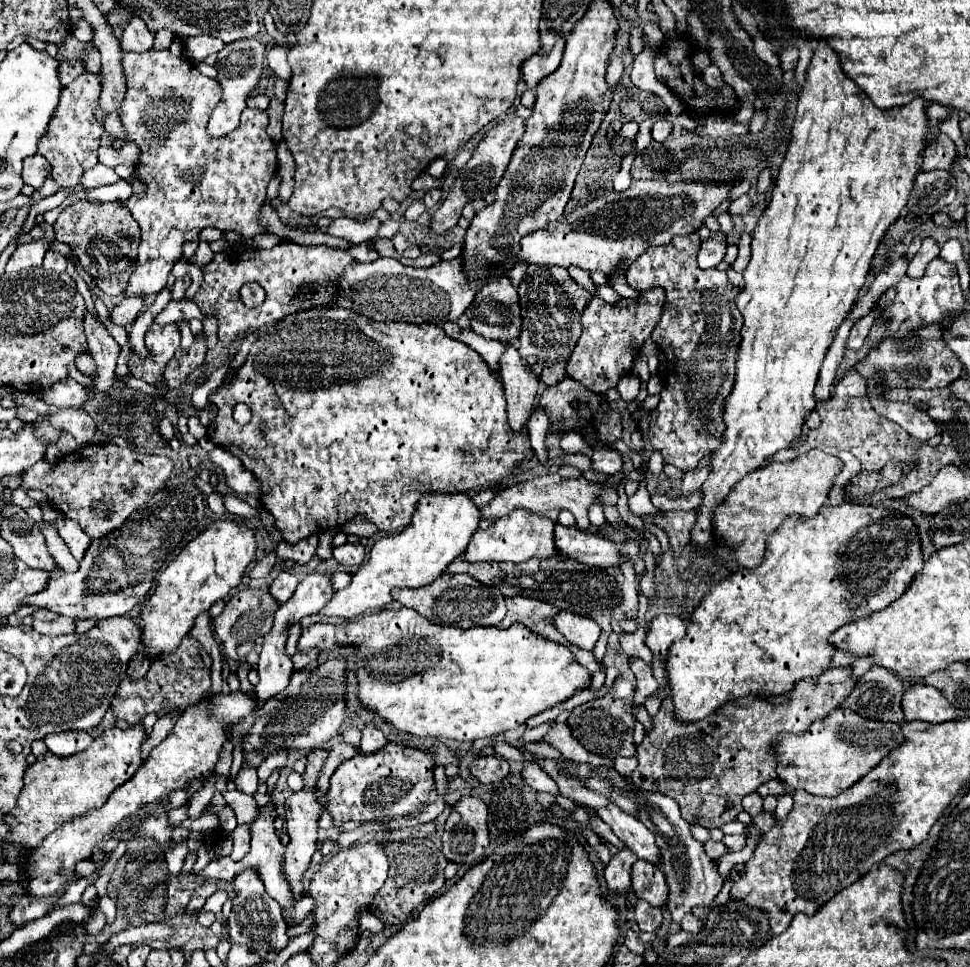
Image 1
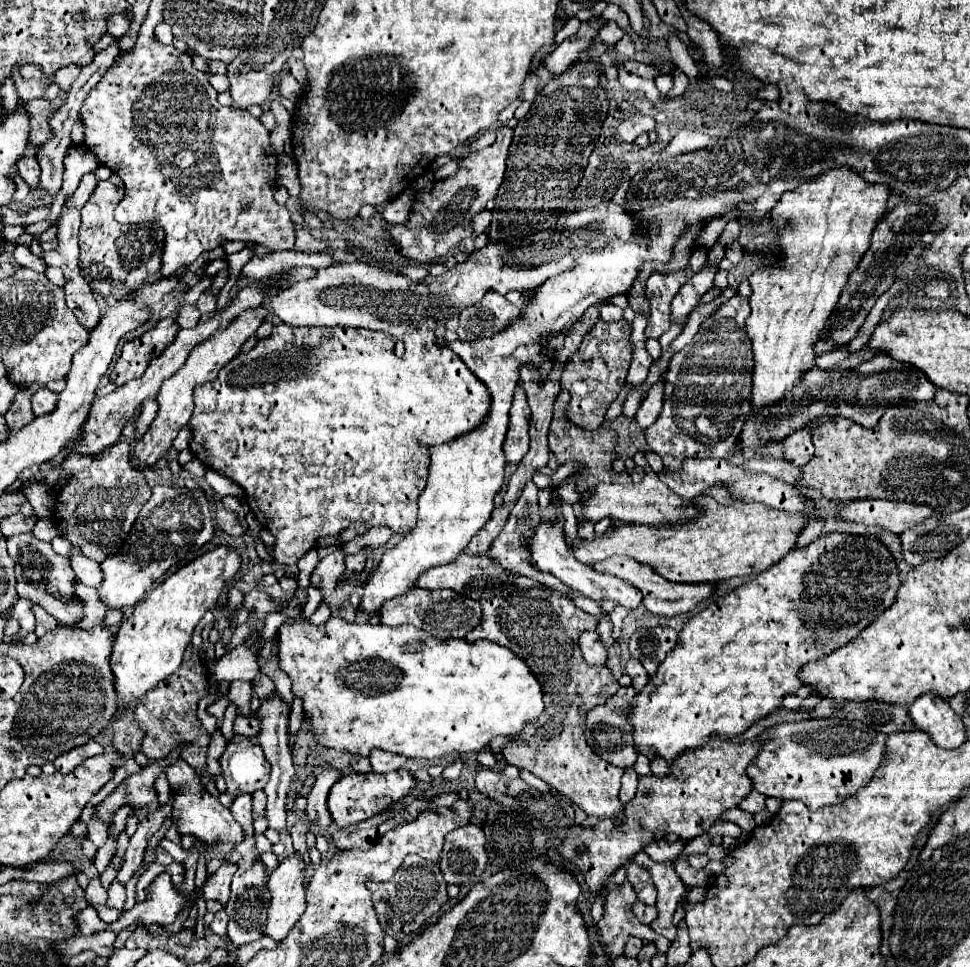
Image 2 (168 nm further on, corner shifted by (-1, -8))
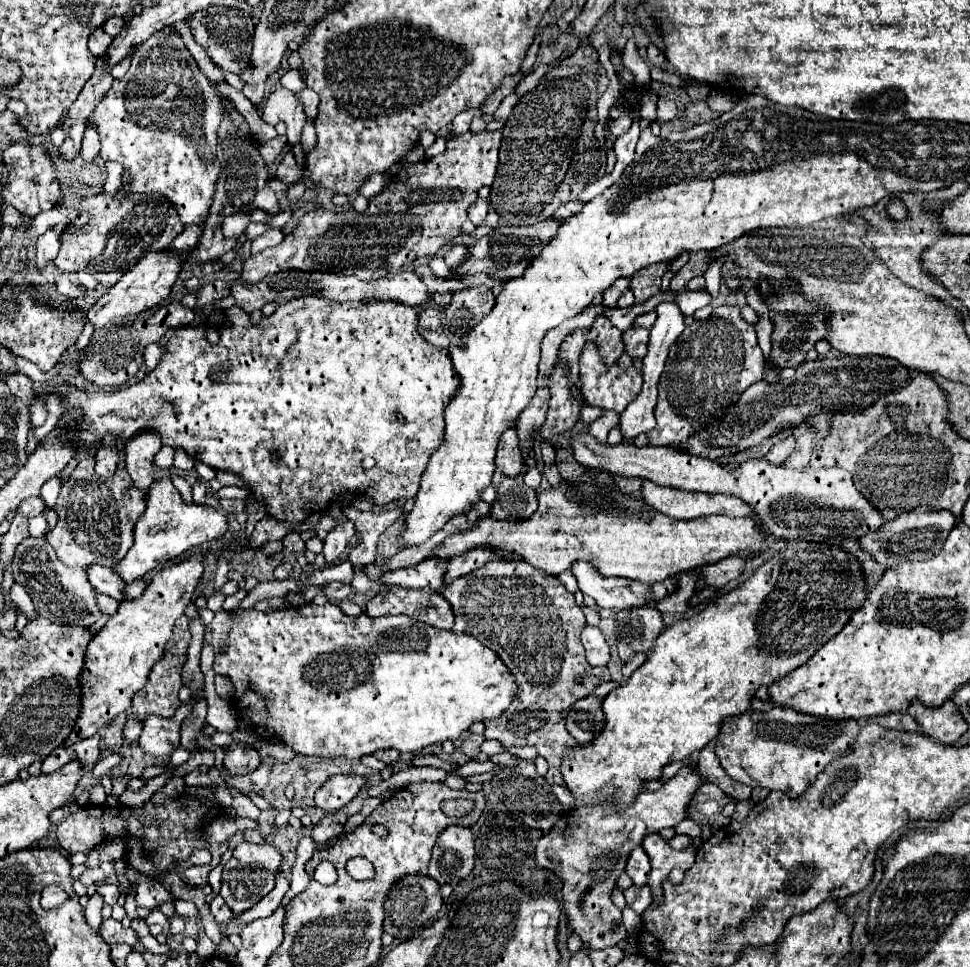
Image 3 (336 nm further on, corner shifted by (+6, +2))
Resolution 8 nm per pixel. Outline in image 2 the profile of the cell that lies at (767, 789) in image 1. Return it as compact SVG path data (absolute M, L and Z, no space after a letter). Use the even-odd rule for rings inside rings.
M751 791L737 807L747 811L747 813L759 813L765 807L765 797L761 793L757 793L757 791Z

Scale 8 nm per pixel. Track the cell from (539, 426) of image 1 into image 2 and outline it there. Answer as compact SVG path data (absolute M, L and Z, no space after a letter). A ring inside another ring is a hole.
M554 491L551 493L553 499L553 508L556 509L557 523L555 525L549 525L549 523L541 523L537 527L537 533L535 533L535 539L531 541L531 563L541 569L541 571L547 571L547 573L553 573L557 579L561 579L567 587L571 587L573 591L579 591L583 593L585 597L589 599L595 599L595 601L601 601L601 599L611 599L611 601L617 601L619 605L623 605L627 611L633 611L641 605L643 601L643 595L639 593L639 589L635 589L633 585L629 585L627 581L615 577L615 575L609 575L609 573L599 573L595 571L591 565L583 565L579 561L575 561L575 557L571 557L571 549L567 549L565 541L563 541L563 514L561 504L556 497Z

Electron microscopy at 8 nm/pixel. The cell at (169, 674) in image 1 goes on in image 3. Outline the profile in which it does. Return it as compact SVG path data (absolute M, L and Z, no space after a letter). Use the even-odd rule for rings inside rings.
M180 617L178 619L182 629L174 629L174 639L168 641L168 647L164 651L164 657L152 667L150 671L150 679L144 685L144 689L140 689L134 697L132 697L132 713L136 717L136 721L144 723L148 719L148 715L160 715L160 717L172 717L176 707L180 705L178 699L178 691L182 685L182 667L186 663L186 651L188 651L188 643L190 643L190 631L188 631L188 619Z

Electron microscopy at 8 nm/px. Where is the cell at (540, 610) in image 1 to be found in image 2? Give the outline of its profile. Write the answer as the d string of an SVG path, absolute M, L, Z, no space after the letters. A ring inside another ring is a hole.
M545 587L517 589L513 593L501 593L489 599L479 599L483 621L471 635L479 635L487 641L495 641L511 649L517 657L527 661L527 667L543 685L543 701L547 709L515 735L511 743L505 743L501 755L507 763L527 769L545 783L553 785L561 795L577 803L587 815L621 819L623 809L619 801L619 787L623 769L613 767L595 755L583 735L585 713L619 691L619 683L607 667L591 667L585 663L579 649L579 635L583 631L595 631L597 619L577 609L571 599L559 591Z

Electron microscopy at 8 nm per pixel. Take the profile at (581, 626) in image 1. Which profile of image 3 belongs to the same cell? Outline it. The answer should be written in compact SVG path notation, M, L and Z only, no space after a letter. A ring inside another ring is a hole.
M586 625L582 629L582 645L586 649L586 659L590 665L606 665L610 661L610 649L598 627Z

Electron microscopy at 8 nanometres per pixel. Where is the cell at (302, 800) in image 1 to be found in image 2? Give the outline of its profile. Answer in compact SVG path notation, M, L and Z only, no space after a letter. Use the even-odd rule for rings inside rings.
M297 855L287 857L269 877L269 891L273 895L263 925L263 935L281 943L305 911L305 871Z

